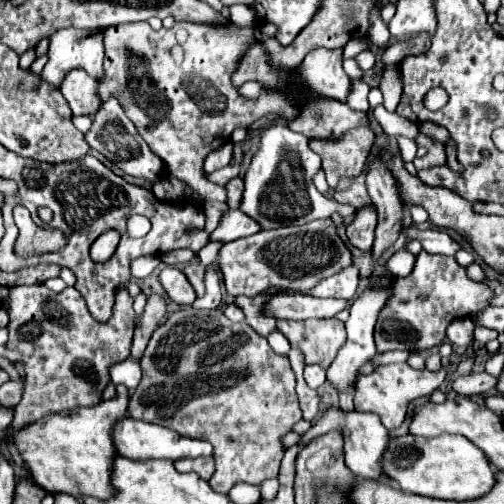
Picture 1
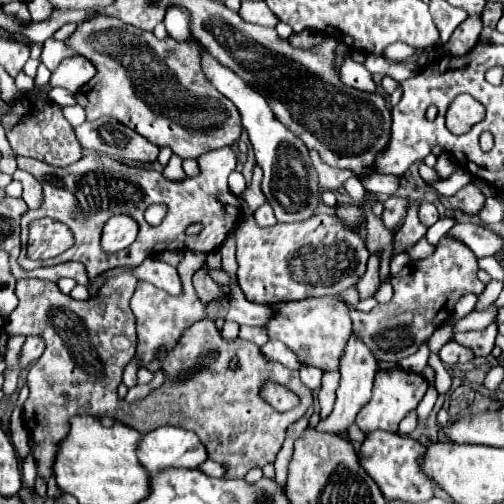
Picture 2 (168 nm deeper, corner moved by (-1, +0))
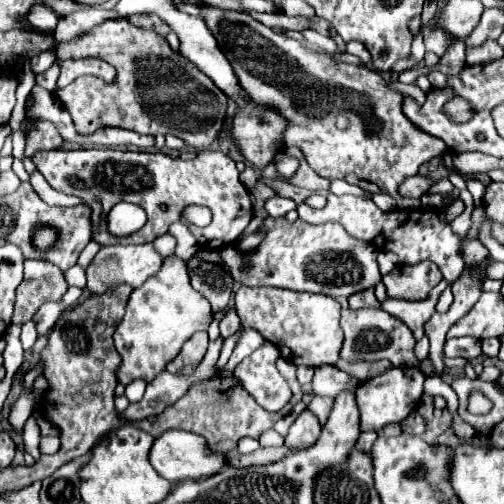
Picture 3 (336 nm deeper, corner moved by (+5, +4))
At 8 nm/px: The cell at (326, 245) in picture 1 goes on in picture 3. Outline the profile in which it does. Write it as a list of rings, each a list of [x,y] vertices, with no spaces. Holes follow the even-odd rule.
[[[267,218],[261,228],[267,230],[267,236],[257,248],[251,250],[249,268],[245,268],[243,254],[235,246],[225,246],[225,248],[221,248],[221,254],[219,254],[221,260],[227,264],[231,276],[245,286],[277,286],[277,288],[289,288],[295,292],[317,292],[317,294],[325,294],[325,296],[345,296],[347,298],[347,296],[353,296],[367,288],[375,288],[377,282],[381,280],[379,266],[377,266],[379,250],[373,248],[373,244],[365,244],[365,242],[349,236],[341,224],[327,222],[321,226],[313,226],[303,220],[297,220],[295,224],[291,224],[285,218]]]

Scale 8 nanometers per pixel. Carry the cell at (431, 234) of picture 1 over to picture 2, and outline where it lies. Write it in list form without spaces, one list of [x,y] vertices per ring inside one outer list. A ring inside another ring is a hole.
[[[455,224],[447,234],[447,238],[455,238],[457,242],[465,244],[477,258],[483,258],[483,256],[493,256],[497,252],[503,250],[503,244],[501,244],[501,238],[489,230],[485,230],[483,226],[477,226],[477,224]]]

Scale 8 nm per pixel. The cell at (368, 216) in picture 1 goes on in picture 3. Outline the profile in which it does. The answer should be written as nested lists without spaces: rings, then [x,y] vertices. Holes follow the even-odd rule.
[[[415,174],[415,176],[409,176],[401,184],[399,192],[401,192],[401,196],[407,196],[407,198],[421,198],[431,188],[431,184],[433,184],[431,178],[421,176],[421,174]]]

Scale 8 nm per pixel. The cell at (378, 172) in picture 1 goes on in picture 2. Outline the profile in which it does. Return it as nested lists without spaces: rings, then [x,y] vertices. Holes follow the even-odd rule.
[[[373,252],[369,256],[369,262],[367,262],[367,270],[365,274],[359,278],[357,282],[357,290],[359,290],[359,296],[361,298],[371,298],[379,286],[379,264],[381,264],[381,252]]]

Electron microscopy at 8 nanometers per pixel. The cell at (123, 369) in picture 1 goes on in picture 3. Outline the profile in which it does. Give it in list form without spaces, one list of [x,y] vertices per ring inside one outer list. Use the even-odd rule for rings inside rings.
[[[133,380],[133,384],[129,384],[127,390],[125,390],[127,400],[129,400],[129,402],[139,402],[141,396],[145,394],[145,386],[147,386],[145,380]]]

